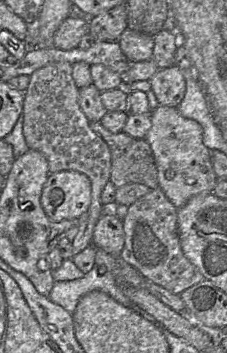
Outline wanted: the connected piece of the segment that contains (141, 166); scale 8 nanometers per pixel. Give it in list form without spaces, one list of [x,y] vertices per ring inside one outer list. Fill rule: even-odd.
[[[101,121],[90,122],[90,129],[99,135],[111,151],[110,181],[120,188],[128,183],[144,184],[150,189],[159,188],[158,171],[152,149],[145,139],[136,139],[124,132],[112,133],[102,126]]]

